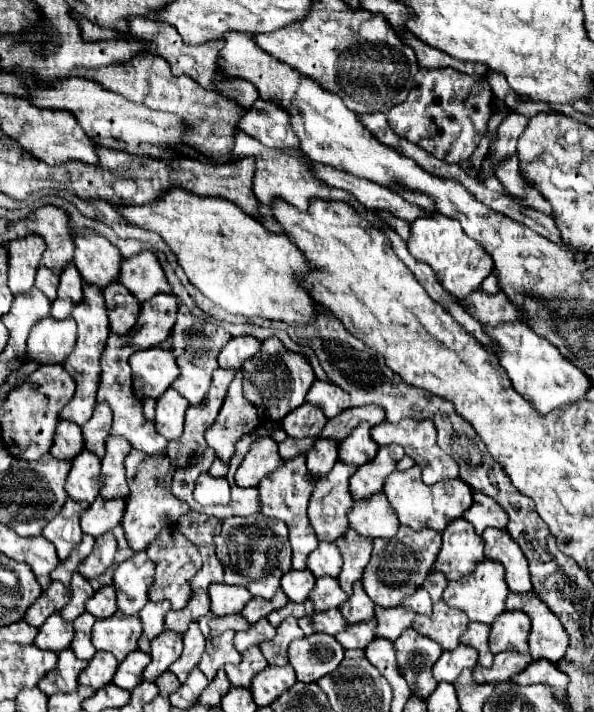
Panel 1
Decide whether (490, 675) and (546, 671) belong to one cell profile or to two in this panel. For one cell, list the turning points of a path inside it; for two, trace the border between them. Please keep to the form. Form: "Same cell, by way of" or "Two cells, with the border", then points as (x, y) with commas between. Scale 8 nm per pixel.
Two cells, with the border (512, 681), (513, 677), (521, 674), (521, 671), (524, 671), (532, 660)

